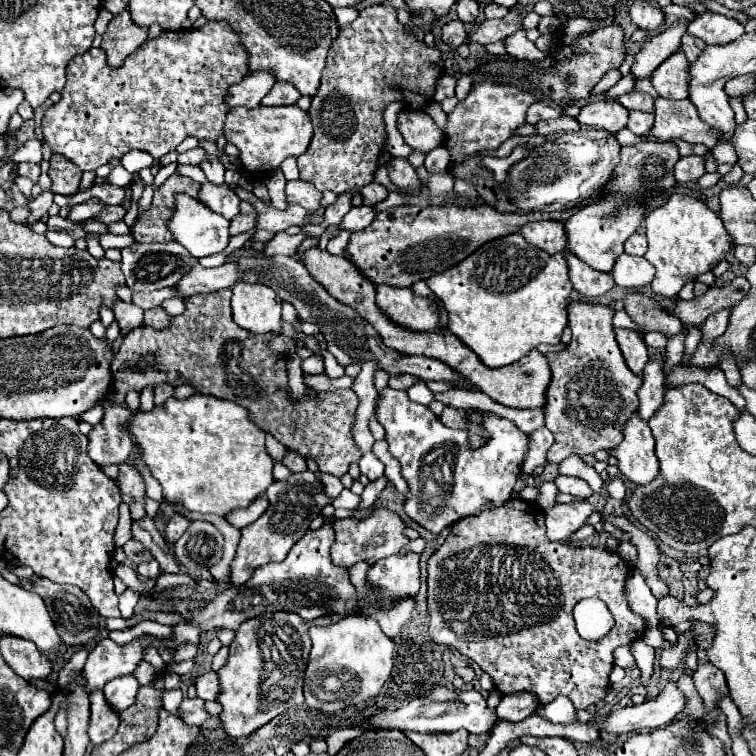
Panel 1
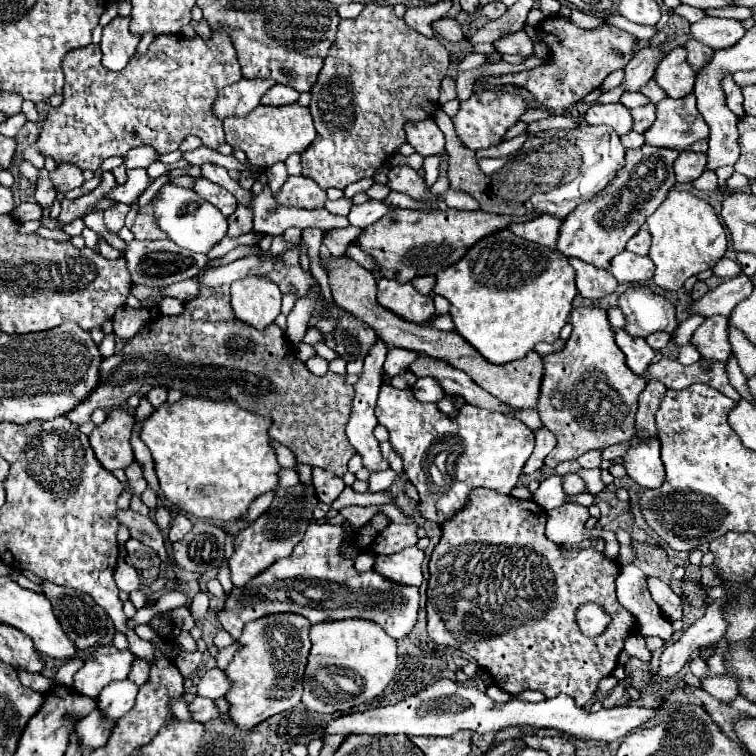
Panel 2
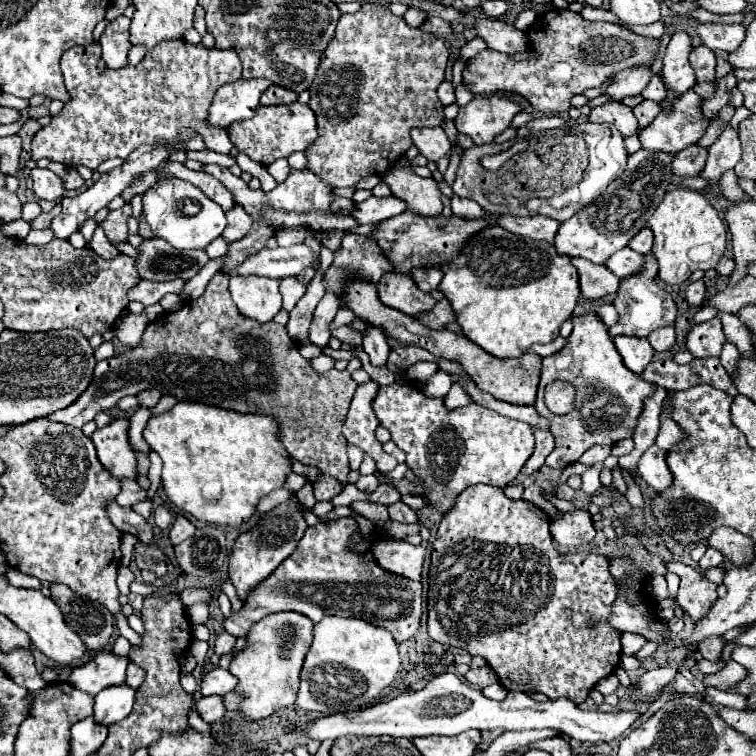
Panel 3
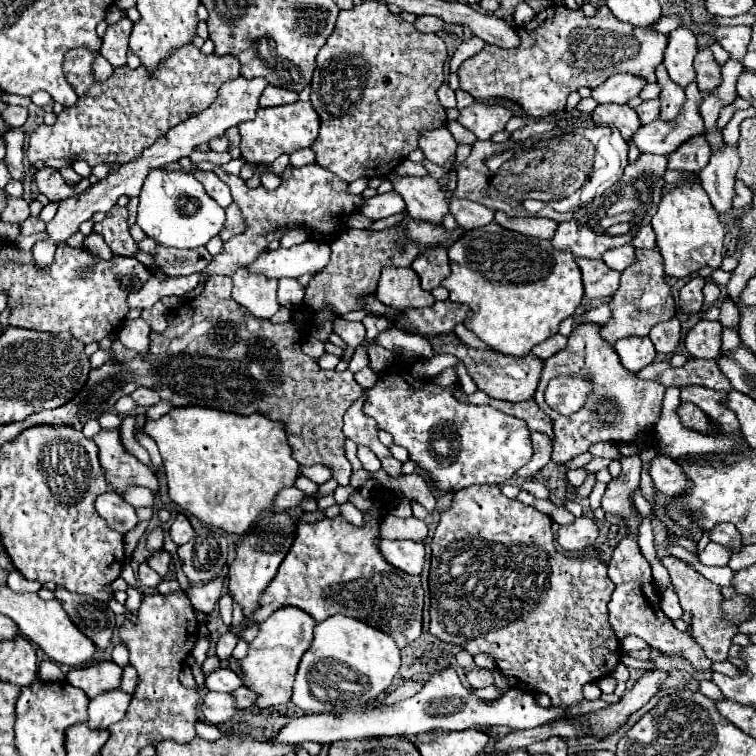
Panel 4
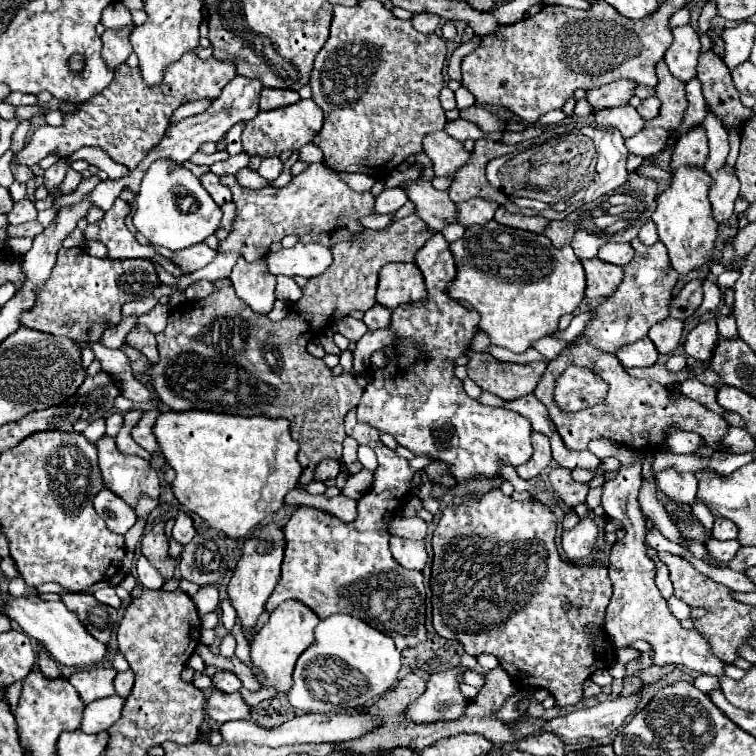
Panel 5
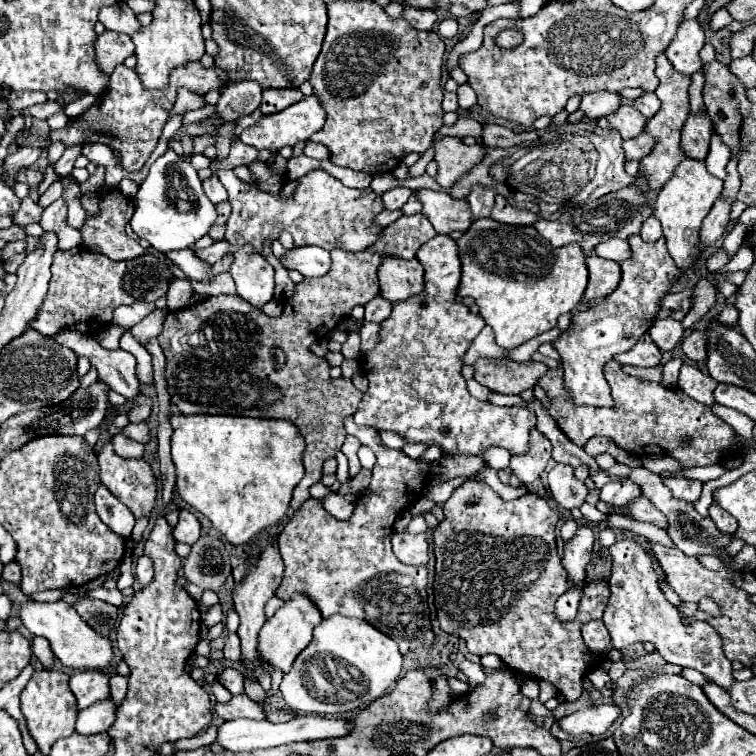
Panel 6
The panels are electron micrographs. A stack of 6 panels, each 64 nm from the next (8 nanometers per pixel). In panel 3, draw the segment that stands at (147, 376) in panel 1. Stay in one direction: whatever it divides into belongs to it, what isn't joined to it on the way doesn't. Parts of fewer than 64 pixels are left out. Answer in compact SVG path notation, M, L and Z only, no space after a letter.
M216 274L198 300L190 300L178 312L164 314L156 322L150 322L142 334L142 342L136 348L98 362L88 390L82 392L76 404L70 404L68 408L50 414L48 420L82 428L86 422L94 420L98 412L112 410L120 398L128 394L136 396L138 392L156 388L162 394L176 396L178 400L202 402L248 414L272 414L280 422L280 440L290 456L300 462L338 462L342 458L342 450L334 446L348 448L348 442L342 436L342 424L346 420L356 386L358 384L350 378L350 372L346 370L330 370L324 374L314 372L310 362L300 356L296 342L280 324L256 324L256 320L248 320L246 316L236 312L228 290L228 278Z

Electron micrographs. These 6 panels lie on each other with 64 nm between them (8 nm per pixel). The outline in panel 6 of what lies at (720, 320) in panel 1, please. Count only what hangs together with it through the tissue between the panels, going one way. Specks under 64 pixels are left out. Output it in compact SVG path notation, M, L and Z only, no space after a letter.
M692 330L692 334L688 334L682 342L682 350L688 358L696 360L696 362L704 362L706 360L706 332L708 330Z

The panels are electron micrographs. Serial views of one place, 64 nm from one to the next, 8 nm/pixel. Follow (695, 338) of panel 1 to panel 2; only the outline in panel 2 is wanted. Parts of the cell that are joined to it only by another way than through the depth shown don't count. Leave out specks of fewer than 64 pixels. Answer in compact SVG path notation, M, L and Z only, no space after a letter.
M692 344L680 348L680 352L678 352L678 362L680 362L680 364L690 366L690 364L694 364L696 360L700 360L700 354L696 352L696 348L692 348Z

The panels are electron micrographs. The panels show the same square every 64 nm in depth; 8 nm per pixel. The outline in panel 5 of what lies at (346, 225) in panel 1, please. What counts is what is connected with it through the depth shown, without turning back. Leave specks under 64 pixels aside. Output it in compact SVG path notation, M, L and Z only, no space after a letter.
M390 188L384 190L380 196L376 196L374 214L394 214L398 208L402 208L408 202L406 192L402 188Z

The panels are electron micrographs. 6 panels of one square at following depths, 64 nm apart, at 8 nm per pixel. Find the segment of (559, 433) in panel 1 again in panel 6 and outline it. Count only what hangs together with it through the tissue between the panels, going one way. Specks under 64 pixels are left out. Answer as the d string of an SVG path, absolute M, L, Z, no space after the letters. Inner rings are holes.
M614 360L604 364L604 378L612 388L612 400L614 400L614 404L608 408L574 406L566 398L566 390L562 386L562 366L548 370L538 380L540 388L550 398L550 408L548 408L550 416L576 446L584 446L592 436L606 436L612 438L620 448L624 448L630 454L642 454L642 456L670 454L690 468L718 464L732 450L738 450L738 446L734 444L736 432L722 418L718 418L710 406L704 406L692 400L690 396L684 396L680 388L666 388L658 382L632 378L624 374L620 364ZM682 438L690 438L690 444L682 446L680 444Z

